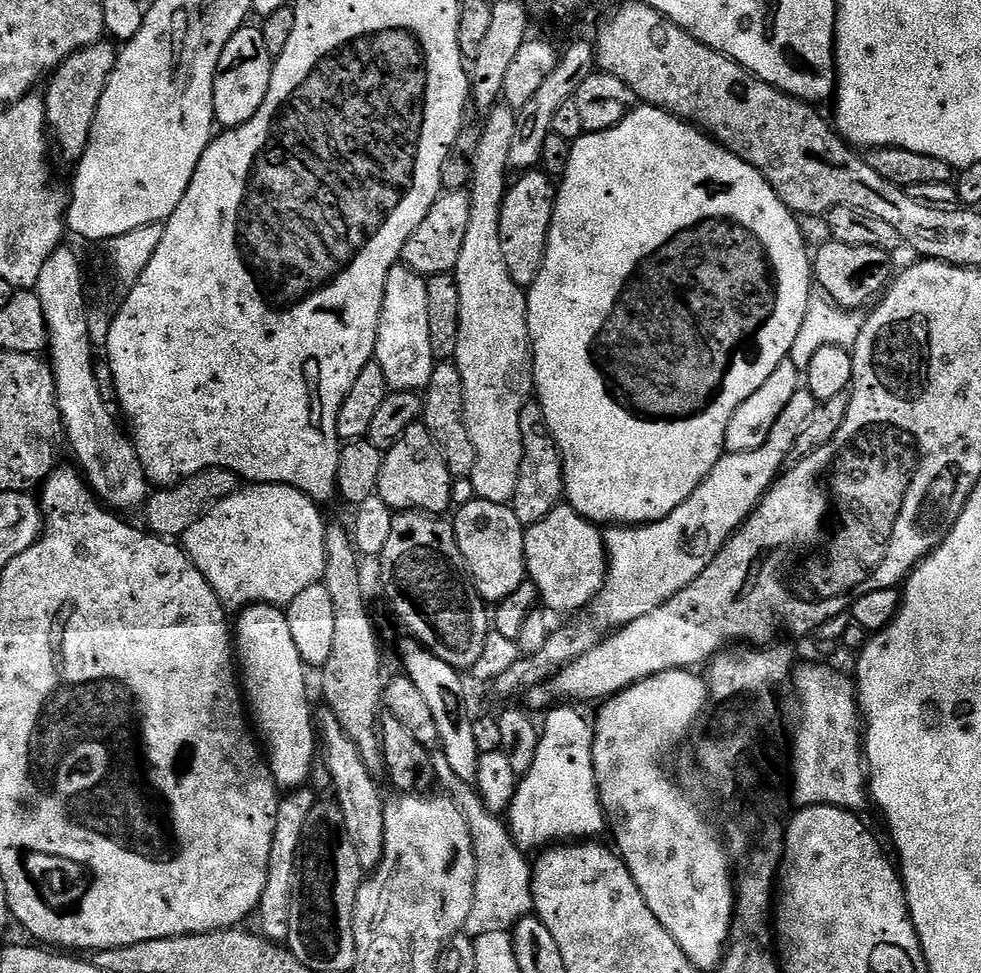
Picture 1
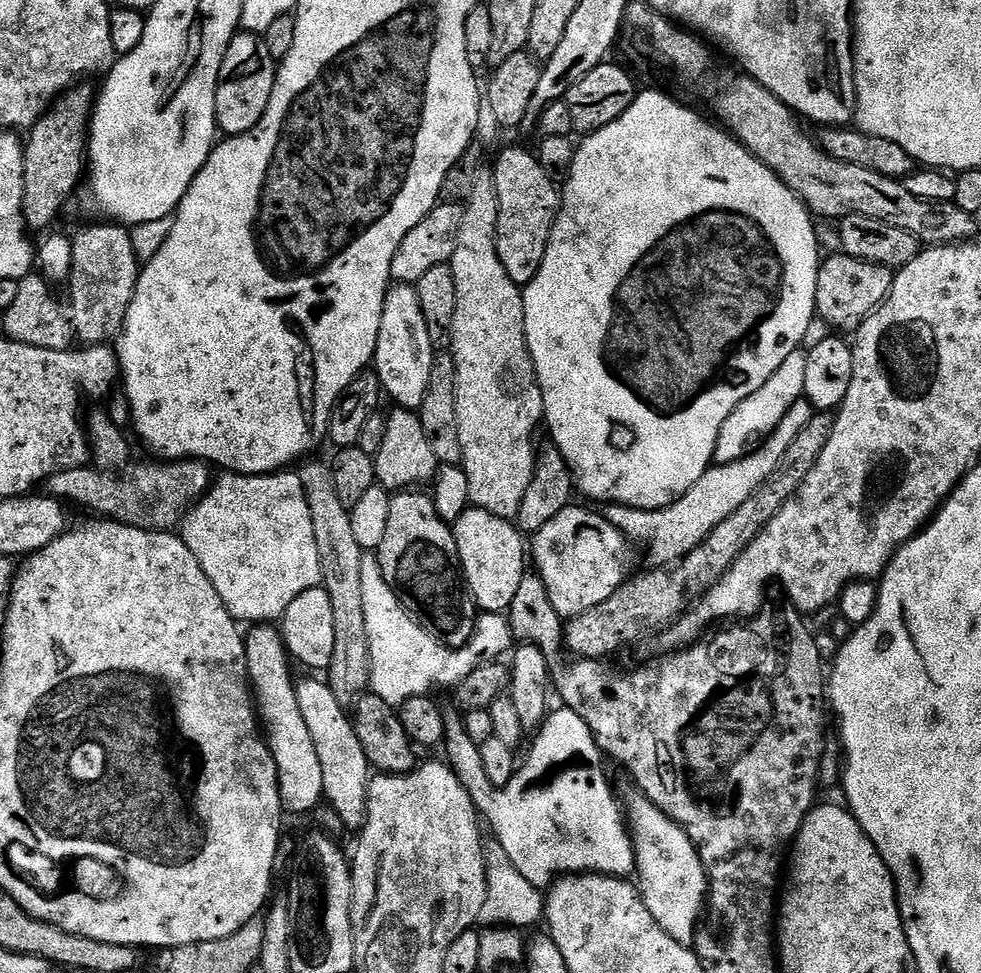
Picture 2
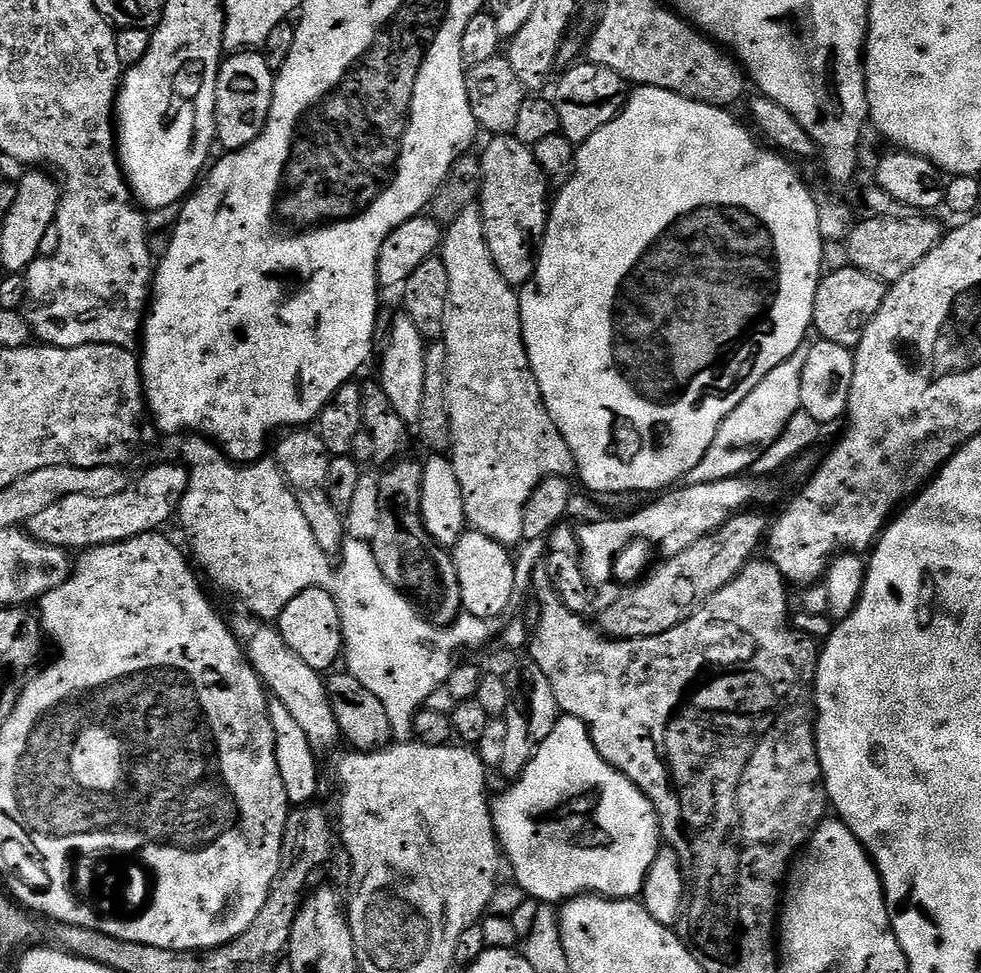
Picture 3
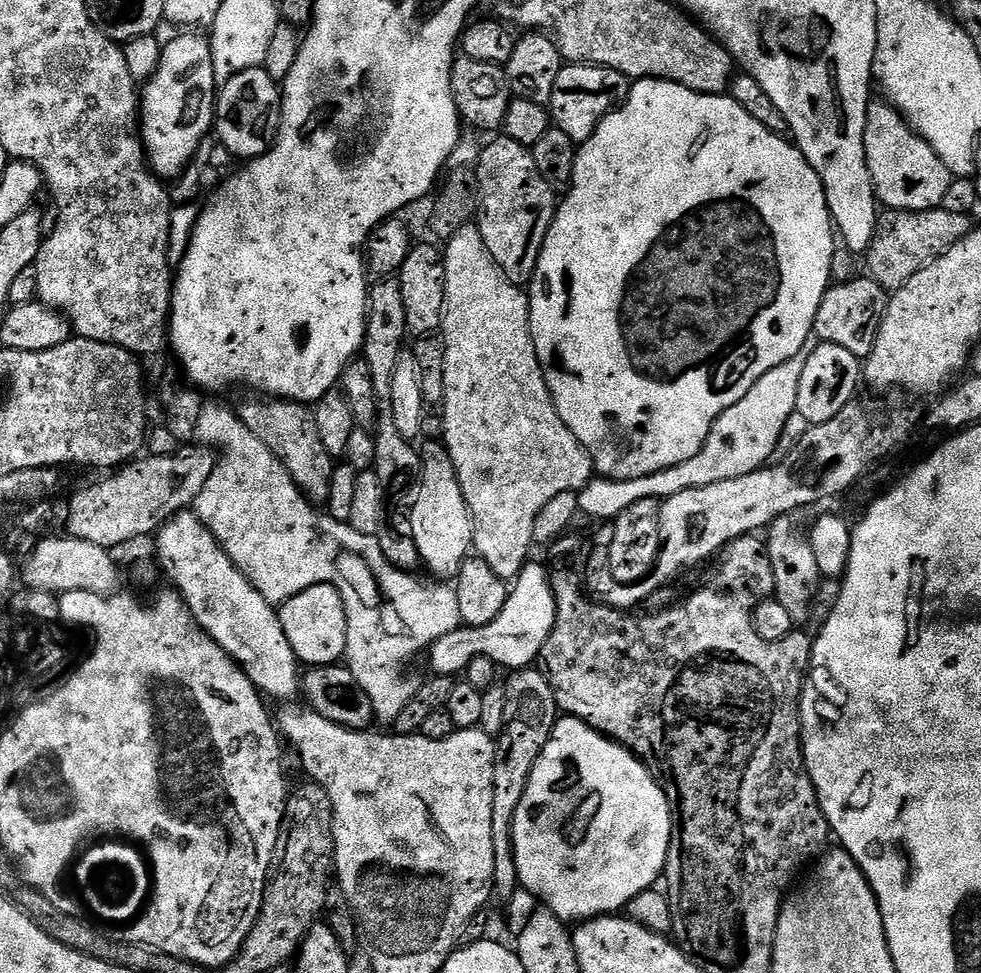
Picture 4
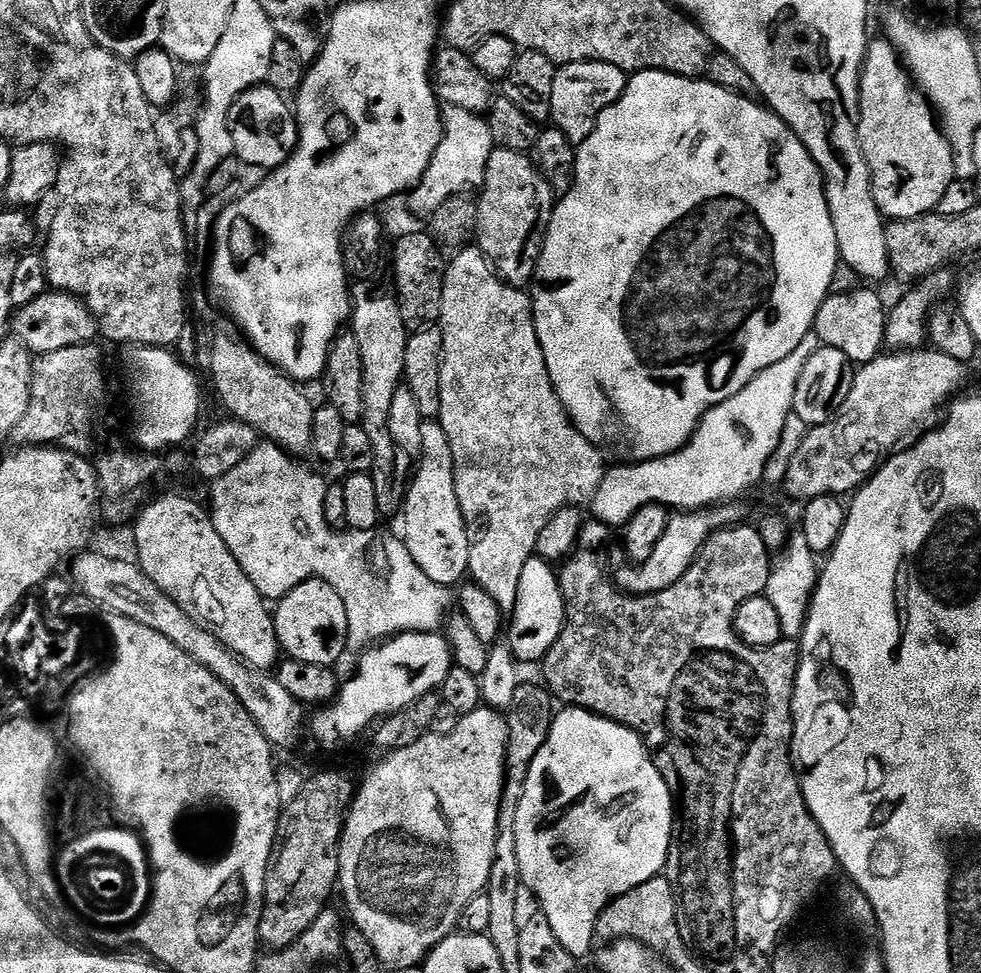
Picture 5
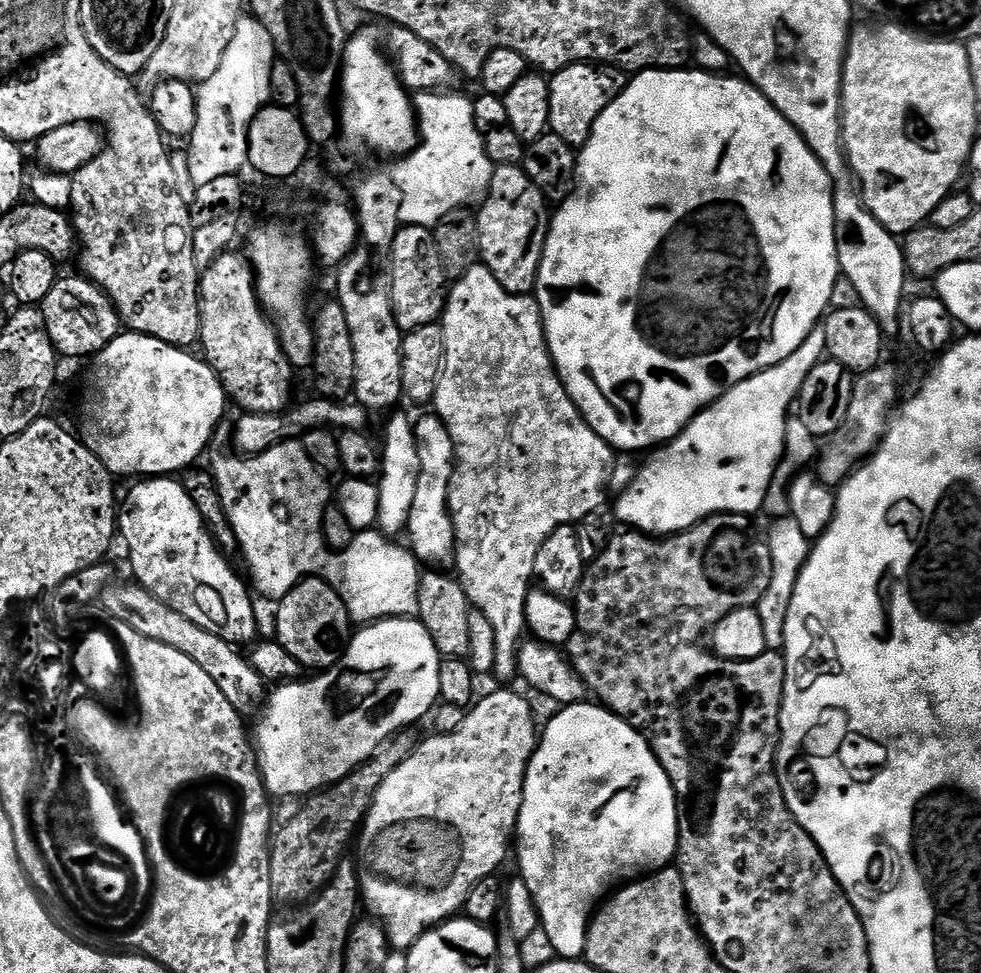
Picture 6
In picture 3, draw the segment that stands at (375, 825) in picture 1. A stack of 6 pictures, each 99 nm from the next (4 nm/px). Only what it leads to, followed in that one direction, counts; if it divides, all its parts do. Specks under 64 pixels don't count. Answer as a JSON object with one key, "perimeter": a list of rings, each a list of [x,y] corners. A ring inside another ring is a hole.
{"perimeter":[[[244,618],[234,624],[234,631],[246,645],[248,661],[252,669],[260,676],[265,689],[290,710],[290,714],[302,726],[306,738],[310,738],[313,749],[332,748],[341,743],[342,737],[338,718],[334,718],[334,710],[330,706],[328,686],[325,677],[314,670],[314,666],[306,666],[290,646],[282,638],[279,627],[268,622],[261,622],[255,618]]]}

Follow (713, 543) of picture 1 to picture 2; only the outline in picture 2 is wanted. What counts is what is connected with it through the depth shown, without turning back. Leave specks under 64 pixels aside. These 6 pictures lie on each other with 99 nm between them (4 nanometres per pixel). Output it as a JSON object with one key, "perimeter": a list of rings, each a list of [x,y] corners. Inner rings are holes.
{"perimeter":[[[802,398],[794,402],[794,406],[786,410],[786,418],[778,422],[774,434],[770,434],[759,448],[755,448],[750,455],[738,462],[713,463],[704,471],[702,478],[698,478],[698,482],[694,482],[694,486],[686,490],[686,494],[682,494],[666,508],[654,512],[643,512],[641,508],[609,504],[603,509],[602,515],[622,535],[628,537],[629,541],[637,545],[645,544],[648,547],[648,560],[652,563],[649,565],[675,565],[683,560],[686,554],[690,554],[690,550],[697,548],[708,537],[710,530],[718,526],[718,522],[726,522],[726,518],[730,518],[730,514],[734,514],[734,510],[738,510],[738,506],[742,506],[742,502],[746,502],[746,498],[750,498],[750,494],[754,494],[754,490],[758,490],[758,486],[762,486],[762,482],[766,482],[766,478],[774,474],[774,466],[778,466],[790,442],[798,438],[798,434],[805,429],[806,422],[810,422],[813,414],[814,409],[808,399]]]}

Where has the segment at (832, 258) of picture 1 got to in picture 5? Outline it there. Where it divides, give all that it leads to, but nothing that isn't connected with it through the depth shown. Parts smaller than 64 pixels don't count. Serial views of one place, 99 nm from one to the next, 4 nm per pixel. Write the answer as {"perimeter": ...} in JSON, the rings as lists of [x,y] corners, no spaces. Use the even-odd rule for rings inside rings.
{"perimeter":[[[868,286],[855,288],[850,294],[829,294],[822,302],[816,315],[814,331],[821,345],[825,348],[842,350],[853,365],[863,366],[875,360],[885,351],[884,335],[888,329],[888,312],[884,300]]]}

